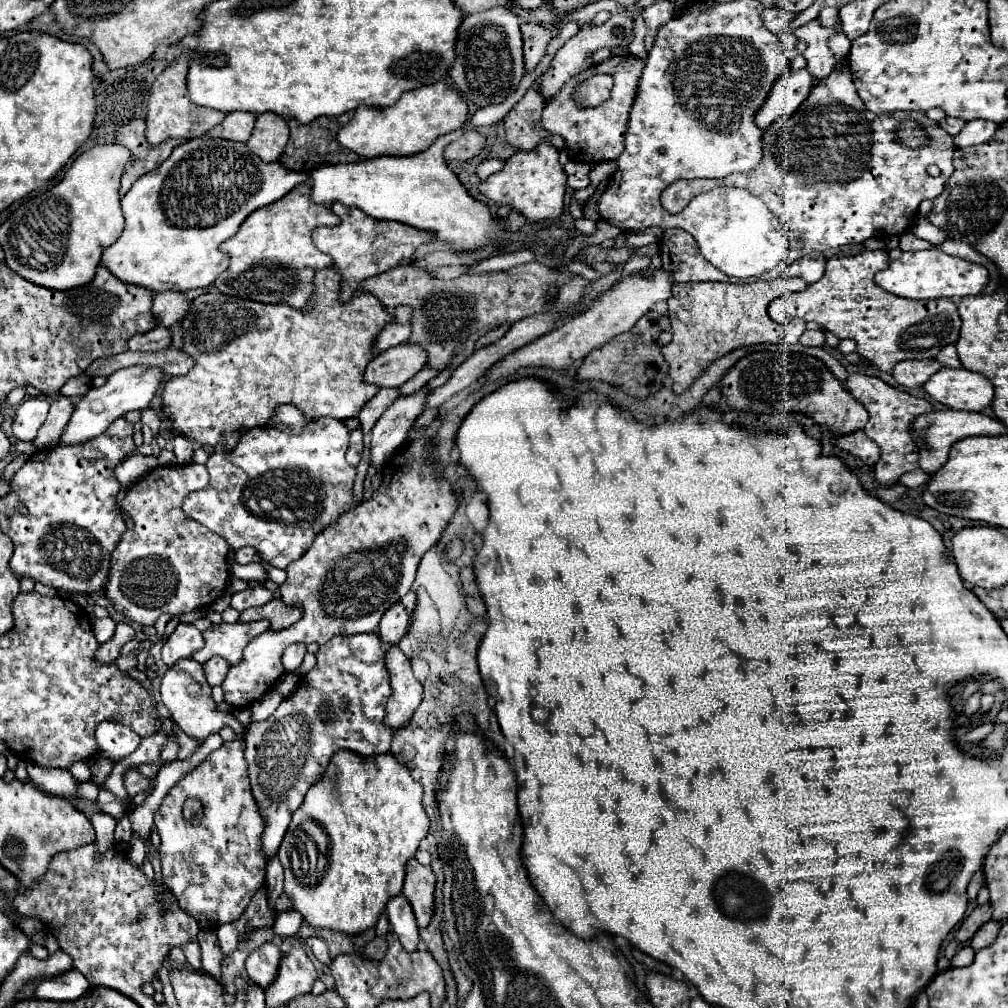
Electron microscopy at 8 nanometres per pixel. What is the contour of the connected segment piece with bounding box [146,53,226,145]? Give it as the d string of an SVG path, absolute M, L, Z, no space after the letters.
M182 53L172 65L168 65L156 77L156 81L152 85L152 93L148 99L148 115L146 115L146 125L148 125L146 139L152 145L158 145L158 143L166 141L168 137L184 137L184 139L202 137L206 131L210 131L214 125L218 125L226 117L224 111L200 107L190 101L188 87L186 87L188 65L190 65L190 59L186 53Z

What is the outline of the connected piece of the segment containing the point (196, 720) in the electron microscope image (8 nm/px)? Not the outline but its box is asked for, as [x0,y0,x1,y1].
[160,659,240,741]

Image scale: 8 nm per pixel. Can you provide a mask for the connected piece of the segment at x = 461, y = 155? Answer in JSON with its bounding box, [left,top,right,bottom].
[444,131,484,161]

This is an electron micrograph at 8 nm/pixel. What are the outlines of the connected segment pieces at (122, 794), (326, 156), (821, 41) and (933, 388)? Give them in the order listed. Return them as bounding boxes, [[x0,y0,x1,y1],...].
[[102,761,134,801],[280,113,360,171],[796,19,836,79],[924,367,994,411]]

